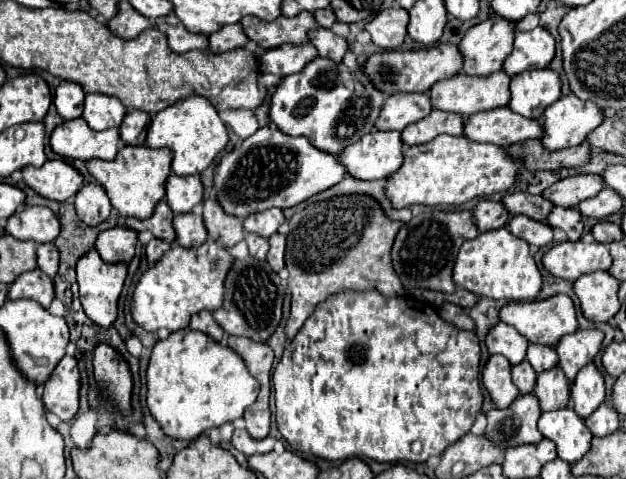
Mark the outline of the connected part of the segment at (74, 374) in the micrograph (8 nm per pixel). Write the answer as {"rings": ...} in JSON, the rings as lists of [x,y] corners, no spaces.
{"rings":[[[64,356],[44,384],[44,406],[54,412],[62,422],[68,422],[78,412],[80,372],[74,356]]]}

